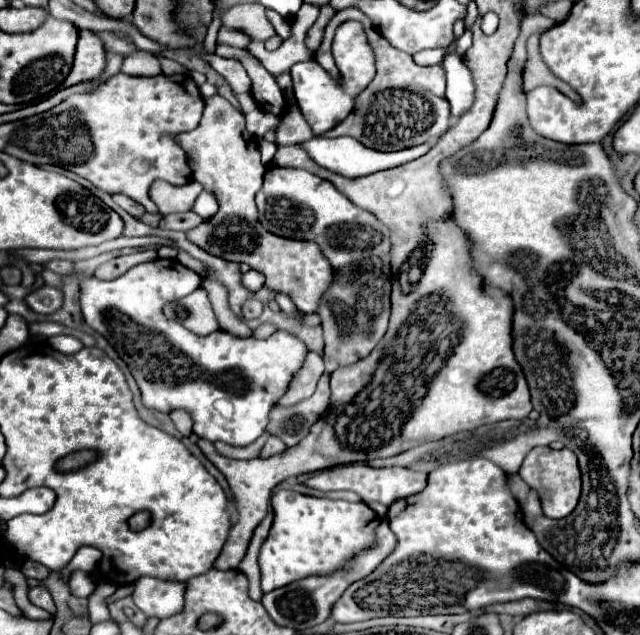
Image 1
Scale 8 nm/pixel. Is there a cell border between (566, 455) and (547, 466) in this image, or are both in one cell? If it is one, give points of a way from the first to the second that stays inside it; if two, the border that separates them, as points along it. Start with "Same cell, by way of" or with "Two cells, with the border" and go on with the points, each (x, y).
Same cell, by way of (558, 465)

